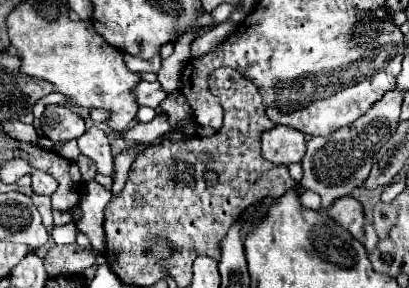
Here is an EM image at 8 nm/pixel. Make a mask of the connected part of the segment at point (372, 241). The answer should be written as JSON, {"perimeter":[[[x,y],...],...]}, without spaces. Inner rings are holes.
{"perimeter":[[[366,224],[366,240],[364,240],[364,246],[366,246],[366,250],[368,252],[374,252],[376,250],[376,246],[378,246],[378,242],[380,242],[380,238],[378,238],[378,234],[376,234],[376,230],[374,230],[374,226],[372,224]]]}

